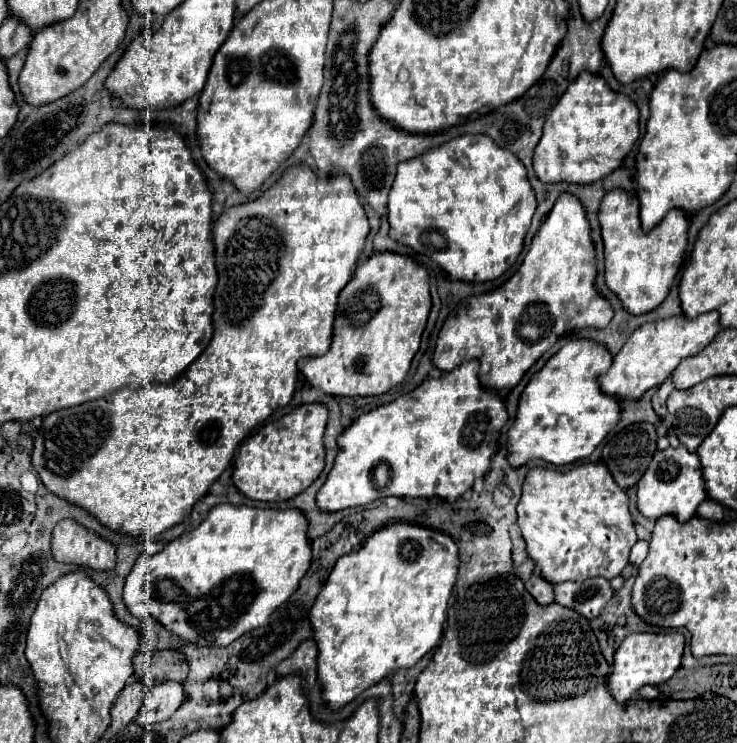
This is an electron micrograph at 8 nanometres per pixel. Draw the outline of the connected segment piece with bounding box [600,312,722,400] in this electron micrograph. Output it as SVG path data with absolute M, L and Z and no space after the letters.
M708 312L700 314L696 318L688 318L684 314L670 316L670 318L660 318L656 322L646 322L640 328L632 332L624 348L614 356L612 368L608 374L602 376L600 384L602 390L618 396L618 398L640 398L646 390L660 386L664 378L672 374L672 370L680 364L680 360L698 354L708 346L708 342L714 340L714 336L720 332L720 314L718 312Z

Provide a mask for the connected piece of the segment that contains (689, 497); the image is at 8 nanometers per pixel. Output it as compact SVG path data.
M682 444L678 448L666 448L654 454L646 474L638 482L638 510L646 518L660 518L666 514L676 514L680 522L690 520L696 514L700 502L708 498L702 464L696 452L688 452Z

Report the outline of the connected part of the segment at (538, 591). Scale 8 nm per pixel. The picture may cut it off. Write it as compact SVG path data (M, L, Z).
M532 574L530 580L526 582L526 588L536 598L538 604L546 606L546 604L554 602L554 584L544 580L540 574Z

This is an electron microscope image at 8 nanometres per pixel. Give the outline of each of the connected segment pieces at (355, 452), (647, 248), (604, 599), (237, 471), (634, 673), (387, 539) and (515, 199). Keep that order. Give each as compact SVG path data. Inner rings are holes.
M478 360L464 362L438 378L426 378L410 394L362 414L338 440L342 452L336 454L334 468L318 492L318 508L336 512L386 496L440 496L454 502L470 490L476 478L486 476L500 430L508 422L502 396L482 386L478 370ZM380 466L388 468L388 478L376 476Z
M622 188L610 190L598 212L604 240L604 262L606 262L606 284L618 294L624 308L632 314L644 314L658 308L682 268L686 246L688 246L688 214L680 208L670 210L660 224L644 232L640 224L640 200Z
M588 578L584 582L556 584L556 602L580 612L584 618L596 618L614 598L610 580Z
M322 402L300 404L290 414L262 426L240 444L234 460L234 486L252 500L282 502L302 492L324 470L324 432L328 426L328 408Z
M676 630L668 634L654 634L654 632L638 632L626 636L620 648L614 654L614 670L608 676L608 688L616 702L630 700L644 684L660 686L662 682L670 680L676 670L680 668L684 652L684 636Z
M390 522L376 530L358 552L346 554L336 562L310 612L314 640L320 650L318 678L330 708L348 704L362 690L400 668L412 668L424 654L438 646L444 632L448 598L458 580L458 566L458 546L450 536L408 522Z
M462 134L442 146L436 146L436 148L430 148L428 152L416 156L416 158L410 158L410 160L404 160L398 164L398 172L396 172L396 178L394 178L394 184L388 192L388 222L390 222L390 236L410 248L414 248L416 252L428 256L430 260L438 262L452 280L468 280L468 282L486 282L486 280L494 280L498 276L502 276L514 262L516 258L520 256L522 252L522 244L524 244L524 236L530 228L530 220L534 216L534 210L536 210L536 196L534 196L534 190L528 182L528 174L526 174L526 168L524 164L520 162L520 158L516 158L510 150L506 148L500 148L496 146L496 142L486 136L486 134Z

